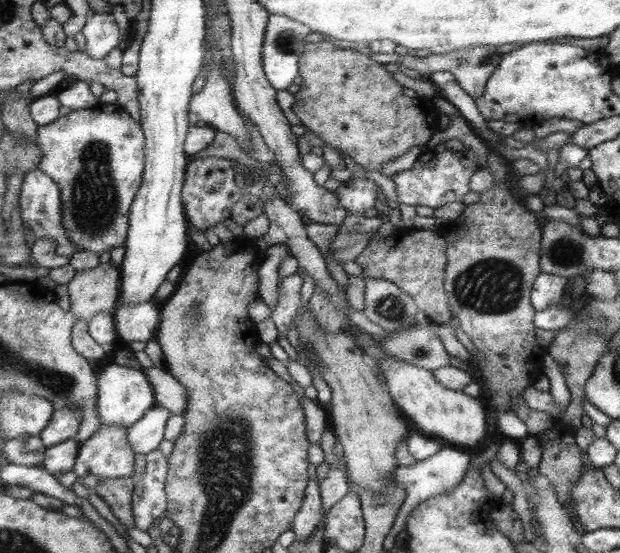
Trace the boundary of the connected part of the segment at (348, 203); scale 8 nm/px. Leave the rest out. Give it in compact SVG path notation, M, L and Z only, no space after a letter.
M368 179L341 182L333 191L340 199L340 205L348 212L362 214L365 209L373 206L380 188Z

